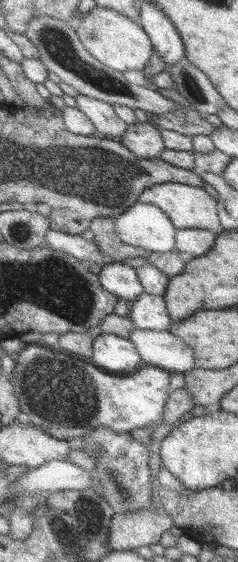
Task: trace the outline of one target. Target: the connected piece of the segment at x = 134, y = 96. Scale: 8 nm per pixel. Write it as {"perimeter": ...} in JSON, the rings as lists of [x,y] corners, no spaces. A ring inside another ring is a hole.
{"perimeter":[[[47,16],[34,17],[28,22],[24,35],[36,46],[38,54],[40,54],[39,59],[47,72],[56,74],[61,82],[74,88],[79,95],[94,98],[94,100],[100,100],[112,106],[126,106],[130,109],[143,110],[149,115],[164,115],[183,109],[158,91],[130,84],[122,73],[98,63],[98,60],[82,46],[79,36],[75,33],[75,28],[70,22]]]}

